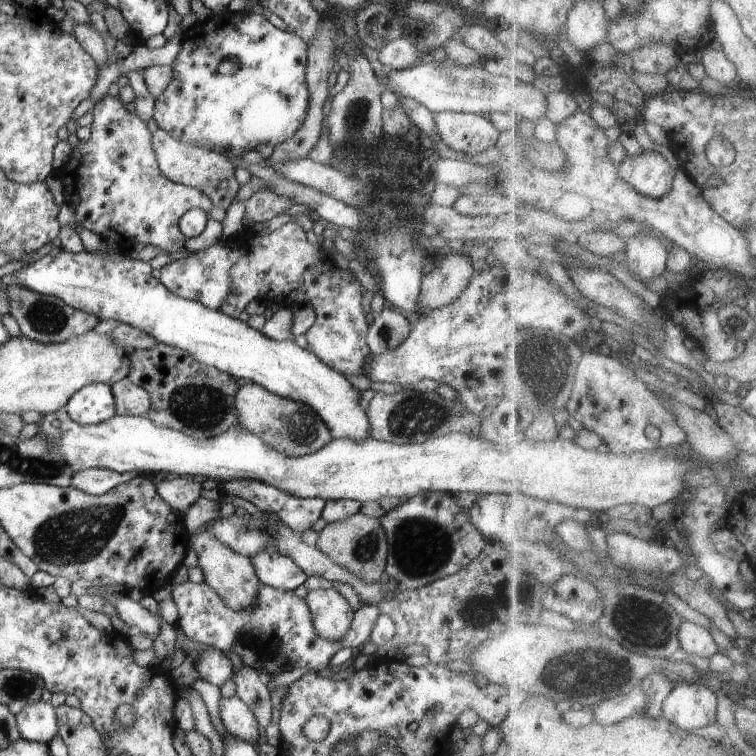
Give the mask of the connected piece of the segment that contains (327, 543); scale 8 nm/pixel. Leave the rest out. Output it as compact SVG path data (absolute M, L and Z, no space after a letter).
M358 511L344 520L328 523L319 532L315 547L360 580L378 582L384 574L388 558L387 538L379 518Z

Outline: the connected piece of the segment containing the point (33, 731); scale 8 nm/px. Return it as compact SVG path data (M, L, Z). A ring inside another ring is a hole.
M39 701L28 704L18 714L15 714L21 738L31 741L40 741L48 744L50 739L57 734L57 720L55 708L50 701Z

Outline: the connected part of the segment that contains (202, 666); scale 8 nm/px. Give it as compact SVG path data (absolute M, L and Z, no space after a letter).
M206 647L193 664L200 677L218 688L232 679L232 664L226 653L216 647Z

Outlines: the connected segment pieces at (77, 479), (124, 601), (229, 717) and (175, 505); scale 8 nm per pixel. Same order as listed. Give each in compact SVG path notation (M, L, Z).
M84 469L72 475L70 487L91 495L103 495L136 475L135 472L117 473L110 469Z
M128 593L123 595L114 607L120 620L124 624L128 624L133 631L142 632L152 640L160 634L160 618L157 615L152 615L138 601L130 600Z
M238 696L221 697L219 700L219 714L226 730L242 740L258 745L258 728L256 717Z
M165 476L165 481L156 486L158 494L183 518L186 510L192 506L202 492L202 486L187 477Z

